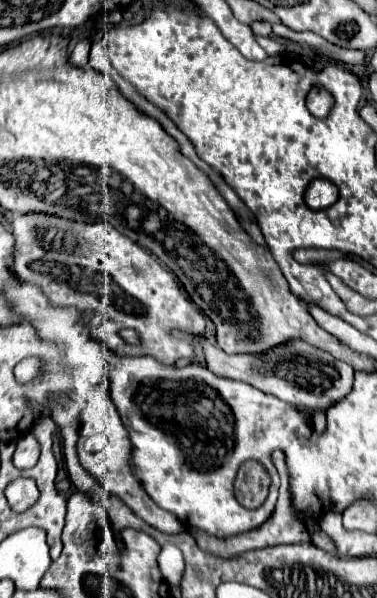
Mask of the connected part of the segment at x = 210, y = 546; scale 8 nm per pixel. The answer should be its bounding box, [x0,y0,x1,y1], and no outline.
[190,449,312,557]

